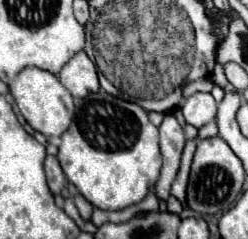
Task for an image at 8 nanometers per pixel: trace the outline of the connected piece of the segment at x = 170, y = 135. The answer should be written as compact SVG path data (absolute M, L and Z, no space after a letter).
M167 114L163 124L159 126L159 146L161 146L161 156L163 156L163 168L161 168L161 176L155 186L155 192L159 198L169 198L171 194L169 188L179 170L181 152L185 146L183 128L173 114Z

